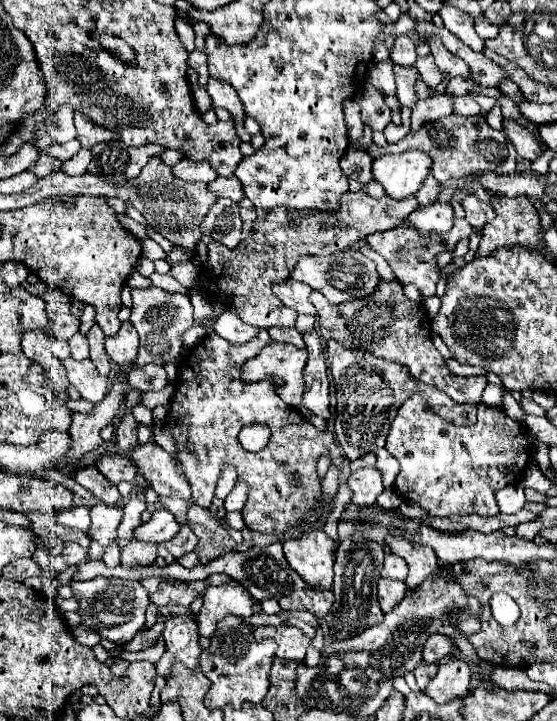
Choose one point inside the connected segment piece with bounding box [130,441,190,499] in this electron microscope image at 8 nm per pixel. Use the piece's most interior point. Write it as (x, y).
(154, 462)

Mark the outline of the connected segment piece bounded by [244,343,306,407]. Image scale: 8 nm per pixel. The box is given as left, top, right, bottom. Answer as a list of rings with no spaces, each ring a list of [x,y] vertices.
[[[270,343],[244,365],[244,375],[248,381],[260,381],[270,375],[282,377],[285,383],[278,386],[276,392],[288,405],[300,407],[304,393],[304,365],[306,349]]]

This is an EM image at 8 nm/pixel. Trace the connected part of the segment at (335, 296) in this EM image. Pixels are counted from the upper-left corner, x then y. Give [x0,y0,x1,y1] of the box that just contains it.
[290,249,380,303]

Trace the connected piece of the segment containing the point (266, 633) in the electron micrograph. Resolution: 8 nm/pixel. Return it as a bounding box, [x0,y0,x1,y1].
[254,627,310,661]

